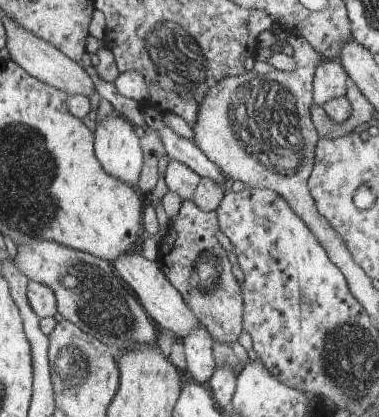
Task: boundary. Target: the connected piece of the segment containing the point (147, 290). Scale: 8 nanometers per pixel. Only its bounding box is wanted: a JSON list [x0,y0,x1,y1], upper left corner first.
[113,250,201,339]

